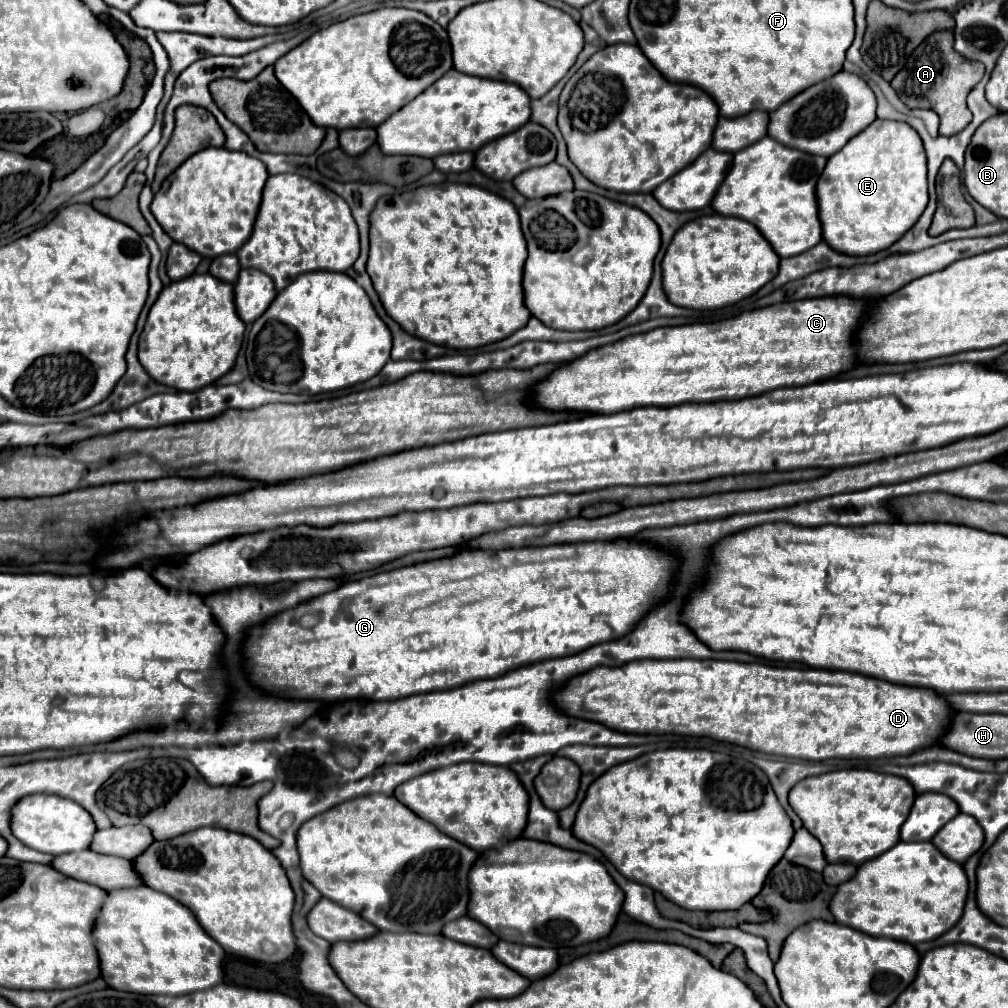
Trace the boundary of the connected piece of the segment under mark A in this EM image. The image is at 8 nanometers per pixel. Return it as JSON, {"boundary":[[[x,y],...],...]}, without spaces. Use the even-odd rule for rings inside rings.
{"boundary":[[[934,32],[922,42],[904,64],[904,68],[890,82],[896,90],[898,98],[908,108],[926,108],[934,110],[940,116],[940,134],[956,136],[960,134],[972,120],[970,110],[966,106],[966,98],[972,88],[982,80],[984,68],[982,64],[974,64],[962,60],[958,52],[954,52],[954,34],[952,32]]]}

